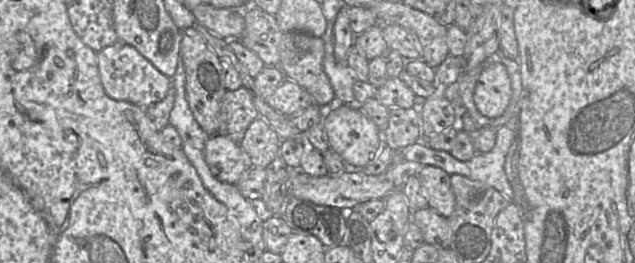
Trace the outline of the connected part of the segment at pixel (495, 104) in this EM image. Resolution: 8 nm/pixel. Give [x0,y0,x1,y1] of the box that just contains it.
[473,62,511,117]

